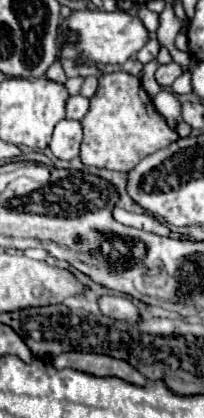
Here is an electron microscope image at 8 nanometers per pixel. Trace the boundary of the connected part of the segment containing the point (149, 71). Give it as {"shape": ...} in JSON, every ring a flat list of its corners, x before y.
{"shape":[[150,61,150,63,144,65,142,85,144,85,144,89,146,89,146,93,148,93,150,97,154,97,154,95,159,93,160,89,162,89,162,87,156,83,156,79,154,79,154,71,156,71,156,67,158,67,158,61]]}

